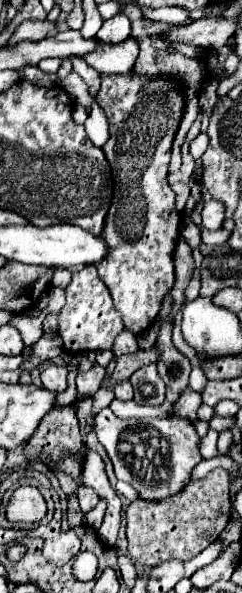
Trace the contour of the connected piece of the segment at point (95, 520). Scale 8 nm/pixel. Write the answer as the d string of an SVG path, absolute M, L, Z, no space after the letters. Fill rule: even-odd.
M100 500L100 504L86 514L86 524L88 524L90 528L98 530L98 528L102 526L102 522L104 522L104 510L106 510L106 502Z

